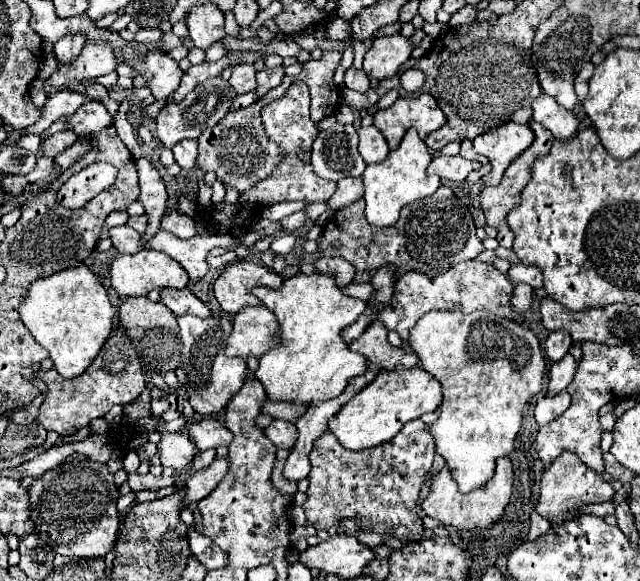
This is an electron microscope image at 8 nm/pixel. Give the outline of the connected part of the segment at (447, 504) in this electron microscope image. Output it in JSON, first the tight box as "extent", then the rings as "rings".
{"extent":[421,458,513,530],"rings":[[[499,458],[495,476],[485,486],[481,486],[481,488],[477,488],[477,490],[473,490],[469,494],[461,494],[457,490],[457,486],[455,486],[455,480],[451,478],[451,472],[447,468],[443,468],[433,478],[431,492],[425,498],[425,502],[421,504],[421,508],[425,510],[427,516],[443,522],[445,526],[455,526],[459,530],[475,530],[475,528],[487,528],[489,524],[493,524],[505,512],[505,506],[509,504],[511,494],[513,494],[511,460],[509,458]]]}

